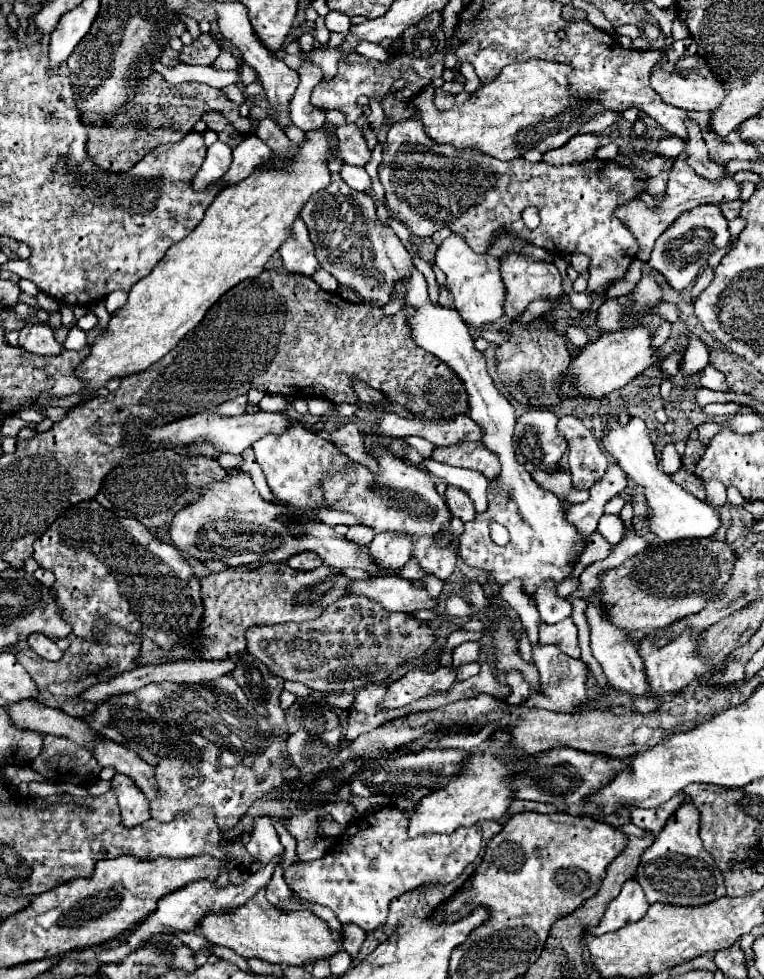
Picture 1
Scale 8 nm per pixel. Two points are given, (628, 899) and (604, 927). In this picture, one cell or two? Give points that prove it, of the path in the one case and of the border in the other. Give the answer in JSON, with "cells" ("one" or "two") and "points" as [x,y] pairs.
{"cells":"one","points":[[615,922]]}

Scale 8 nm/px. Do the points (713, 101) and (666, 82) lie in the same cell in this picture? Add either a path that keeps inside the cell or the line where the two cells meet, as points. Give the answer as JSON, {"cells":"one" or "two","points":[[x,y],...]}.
{"cells":"one","points":[[689,95]]}

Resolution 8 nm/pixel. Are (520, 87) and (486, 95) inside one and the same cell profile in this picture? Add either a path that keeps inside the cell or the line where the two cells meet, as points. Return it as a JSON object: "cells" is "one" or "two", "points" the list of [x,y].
{"cells":"one","points":[[500,94]]}

